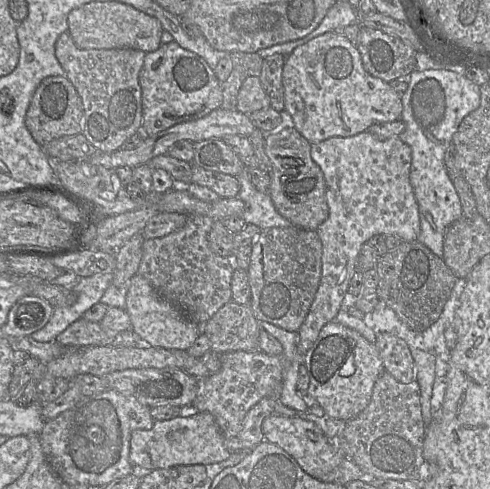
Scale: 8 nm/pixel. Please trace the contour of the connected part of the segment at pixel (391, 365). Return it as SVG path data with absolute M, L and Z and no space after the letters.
M377 333L375 346L383 362L384 370L402 383L415 379L415 361L409 345L389 333Z

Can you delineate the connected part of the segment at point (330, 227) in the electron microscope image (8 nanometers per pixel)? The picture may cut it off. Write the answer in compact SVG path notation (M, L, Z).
M368 131L351 137L331 137L311 144L311 158L324 175L329 216L316 229L322 243L322 271L318 290L298 331L297 348L303 359L321 329L335 320L356 272L356 261L362 245L377 235L398 235L404 241L415 242L421 231L419 207L410 181L412 150L400 137L379 139Z

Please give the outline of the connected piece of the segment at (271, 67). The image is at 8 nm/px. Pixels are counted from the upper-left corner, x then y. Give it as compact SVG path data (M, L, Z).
M274 54L263 60L260 81L270 98L271 107L278 112L286 112L284 106L284 88L282 82L286 56Z

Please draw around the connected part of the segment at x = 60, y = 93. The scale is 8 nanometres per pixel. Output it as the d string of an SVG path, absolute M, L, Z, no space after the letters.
M49 76L40 82L26 112L25 125L40 146L61 137L82 134L83 104L66 77Z

